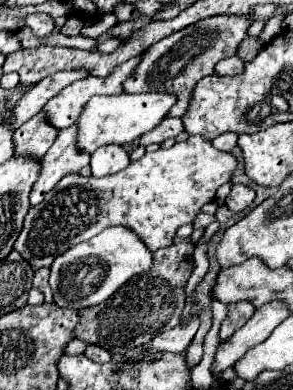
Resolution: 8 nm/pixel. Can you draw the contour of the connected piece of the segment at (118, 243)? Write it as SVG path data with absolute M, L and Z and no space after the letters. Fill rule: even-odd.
M127 226L105 228L95 238L73 246L51 266L51 290L55 304L61 308L89 308L111 298L129 278L147 272L153 266L153 252Z

